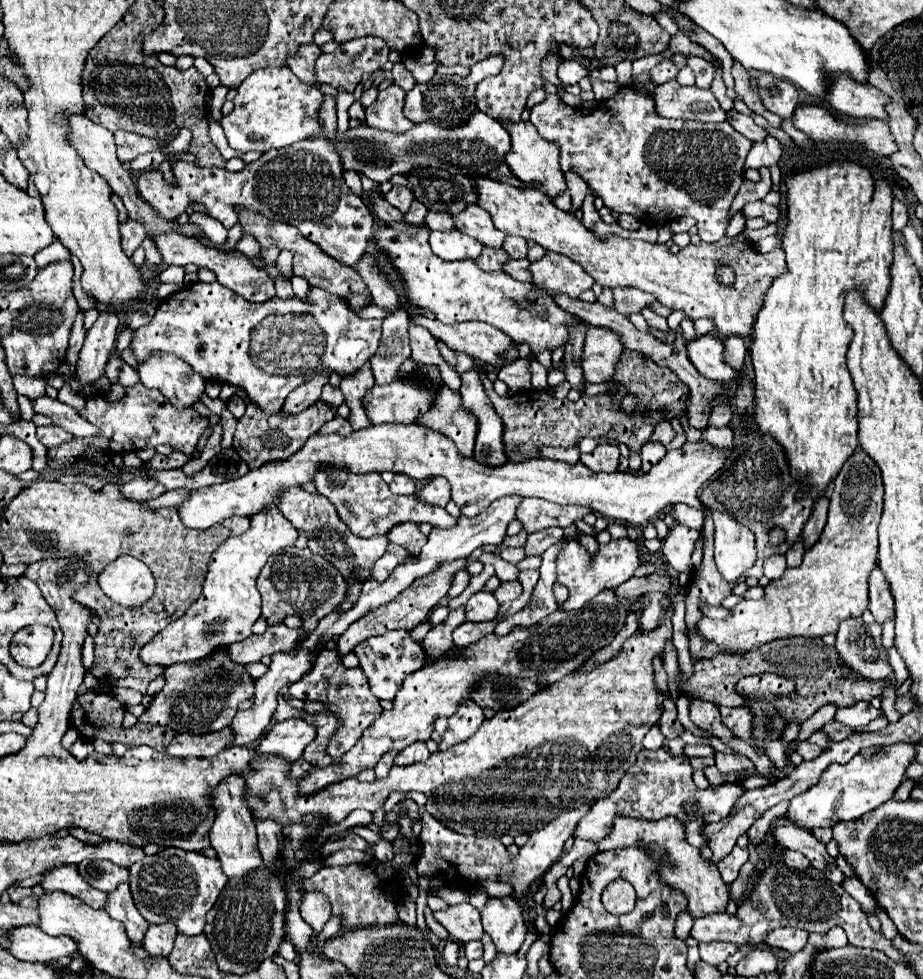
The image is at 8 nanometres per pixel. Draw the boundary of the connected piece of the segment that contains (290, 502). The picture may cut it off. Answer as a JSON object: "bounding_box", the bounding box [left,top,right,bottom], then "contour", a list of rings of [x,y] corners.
{"bounding_box":[278,488,388,582],"contour":[[[290,488],[282,494],[278,508],[298,530],[308,534],[308,548],[314,554],[330,560],[330,564],[334,564],[342,572],[342,576],[350,576],[350,572],[354,572],[354,576],[358,576],[358,580],[362,582],[372,580],[374,562],[386,552],[388,546],[386,536],[372,536],[372,538],[354,536],[350,528],[346,528],[346,524],[338,520],[338,512],[334,512],[334,504],[330,504],[330,500],[326,500],[324,496],[318,496],[318,492]]]}

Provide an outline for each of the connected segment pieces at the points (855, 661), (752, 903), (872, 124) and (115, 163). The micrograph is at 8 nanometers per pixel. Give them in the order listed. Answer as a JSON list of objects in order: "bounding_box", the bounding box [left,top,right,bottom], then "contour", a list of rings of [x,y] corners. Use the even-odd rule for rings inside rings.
[{"bounding_box":[836,618,900,722],"contour":[[[852,618],[852,620],[842,620],[840,630],[836,634],[836,650],[842,656],[842,660],[856,672],[860,672],[862,676],[870,676],[870,680],[886,680],[886,692],[882,692],[882,710],[886,714],[886,718],[890,722],[896,722],[900,718],[900,714],[894,710],[894,702],[896,702],[896,676],[892,666],[888,664],[888,654],[880,644],[880,634],[882,634],[882,626],[880,624],[868,624],[864,626],[860,618]]]},{"bounding_box":[692,862,902,962],"contour":[[[778,862],[776,866],[768,866],[758,884],[754,886],[754,892],[744,898],[738,906],[738,912],[734,916],[728,916],[726,912],[720,914],[710,914],[702,918],[694,918],[692,926],[692,938],[698,942],[716,942],[716,940],[726,940],[734,944],[762,944],[772,928],[780,926],[792,926],[792,928],[802,928],[808,932],[826,932],[832,926],[842,926],[848,934],[848,942],[860,948],[876,948],[886,952],[892,960],[902,962],[902,956],[898,950],[892,948],[890,940],[884,936],[876,934],[868,920],[866,914],[862,912],[860,904],[842,888],[832,884],[822,872],[816,868],[808,870],[794,870],[788,868],[786,864]],[[828,910],[840,910],[840,916],[826,916]]]},{"bounding_box":[790,104,896,156],"contour":[[[806,104],[806,106],[798,106],[794,110],[794,116],[790,118],[794,128],[802,130],[806,136],[810,136],[814,142],[824,142],[824,144],[832,144],[832,142],[840,142],[840,144],[858,144],[864,150],[878,154],[878,156],[890,156],[890,152],[896,152],[896,144],[892,140],[892,134],[888,130],[886,122],[880,120],[866,120],[866,122],[842,122],[838,120],[830,110],[822,108],[822,106],[814,106],[814,104]]]},{"bounding_box":[70,116,200,236],"contour":[[[70,116],[70,144],[74,144],[74,150],[82,156],[82,160],[86,162],[88,168],[92,168],[94,172],[98,172],[102,178],[106,178],[106,182],[110,184],[110,188],[122,198],[126,210],[128,210],[128,216],[132,220],[138,220],[138,222],[146,222],[148,224],[148,234],[160,234],[160,232],[168,232],[168,230],[176,230],[176,232],[182,232],[186,236],[194,236],[198,234],[200,230],[196,226],[178,226],[176,222],[166,222],[162,220],[152,208],[150,204],[146,204],[140,196],[138,196],[138,190],[136,190],[136,184],[130,176],[128,170],[122,168],[120,160],[116,158],[116,148],[114,148],[114,136],[110,130],[94,124],[92,120],[88,120],[86,116]]]}]

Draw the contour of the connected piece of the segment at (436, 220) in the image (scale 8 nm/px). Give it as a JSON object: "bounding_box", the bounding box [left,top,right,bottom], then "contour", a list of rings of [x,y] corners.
{"bounding_box":[424,212,458,232],"contour":[[[428,212],[424,222],[428,224],[430,230],[440,230],[440,232],[454,232],[454,230],[458,230],[456,224],[454,224],[454,218],[448,212]]]}

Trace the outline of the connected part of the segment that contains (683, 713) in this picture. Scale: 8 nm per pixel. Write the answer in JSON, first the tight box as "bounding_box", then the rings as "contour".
{"bounding_box":[675,695,710,740],"contour":[[[680,695],[680,697],[675,702],[677,717],[681,724],[685,726],[696,738],[702,738],[702,740],[710,740],[710,734],[708,732],[702,732],[702,728],[698,728],[689,718],[689,701],[686,696]]]}

